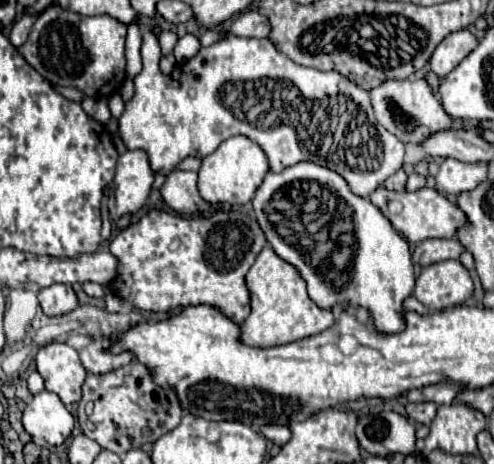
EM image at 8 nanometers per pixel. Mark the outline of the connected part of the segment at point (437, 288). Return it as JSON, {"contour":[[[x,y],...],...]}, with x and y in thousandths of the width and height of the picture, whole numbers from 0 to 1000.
{"contour":[[[891,563],[858,575],[842,601],[838,640],[870,670],[895,670],[939,653],[960,627],[955,597],[931,563]]]}

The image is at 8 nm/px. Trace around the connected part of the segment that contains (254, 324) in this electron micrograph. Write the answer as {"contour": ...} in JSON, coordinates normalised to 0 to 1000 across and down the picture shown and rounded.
{"contour":[[[534,528],[514,571],[498,588],[498,614],[510,640],[510,675],[490,696],[490,735],[510,748],[551,748],[571,739],[591,739],[644,713],[656,713],[676,696],[668,666],[648,666],[619,631],[619,606],[607,597],[603,580],[575,558],[567,558],[547,528]]]}

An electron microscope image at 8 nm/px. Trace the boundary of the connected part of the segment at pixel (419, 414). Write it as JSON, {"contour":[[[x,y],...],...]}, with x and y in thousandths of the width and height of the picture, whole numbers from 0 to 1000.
{"contour":[[[826,869],[826,899],[850,907],[854,916],[870,916],[883,899],[887,873],[883,869]]]}

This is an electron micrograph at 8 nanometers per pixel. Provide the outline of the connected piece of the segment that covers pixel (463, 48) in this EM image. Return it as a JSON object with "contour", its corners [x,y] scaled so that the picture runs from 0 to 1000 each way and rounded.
{"contour":[[[947,63],[911,71],[874,114],[874,127],[870,127],[874,153],[891,170],[899,170],[964,97],[968,97],[968,84]]]}

